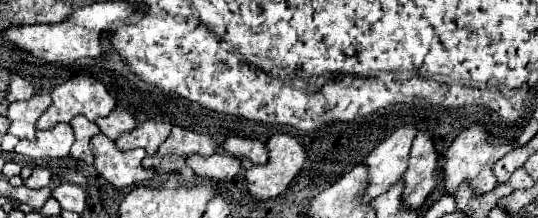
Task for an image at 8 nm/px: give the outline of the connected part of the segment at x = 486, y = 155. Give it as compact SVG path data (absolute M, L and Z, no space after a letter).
M472 124L470 128L466 128L466 132L458 134L458 138L452 142L452 146L446 152L446 162L442 166L442 180L440 180L442 192L452 196L452 194L456 194L456 190L462 182L470 184L472 196L490 192L496 186L496 178L492 174L492 164L496 160L500 160L504 154L508 154L514 148L514 144L516 144L514 140L506 142L506 140L490 138L482 124Z

